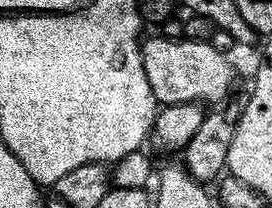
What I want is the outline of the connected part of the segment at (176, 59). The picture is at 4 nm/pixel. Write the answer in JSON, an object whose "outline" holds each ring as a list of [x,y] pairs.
{"outline":[[[161,34],[148,36],[140,44],[142,65],[148,86],[152,86],[152,94],[159,105],[196,103],[214,106],[222,102],[217,100],[222,100],[229,94],[230,87],[234,84],[234,68],[230,65],[231,57],[227,53],[216,50],[216,46],[205,39],[173,40],[164,38]]]}

